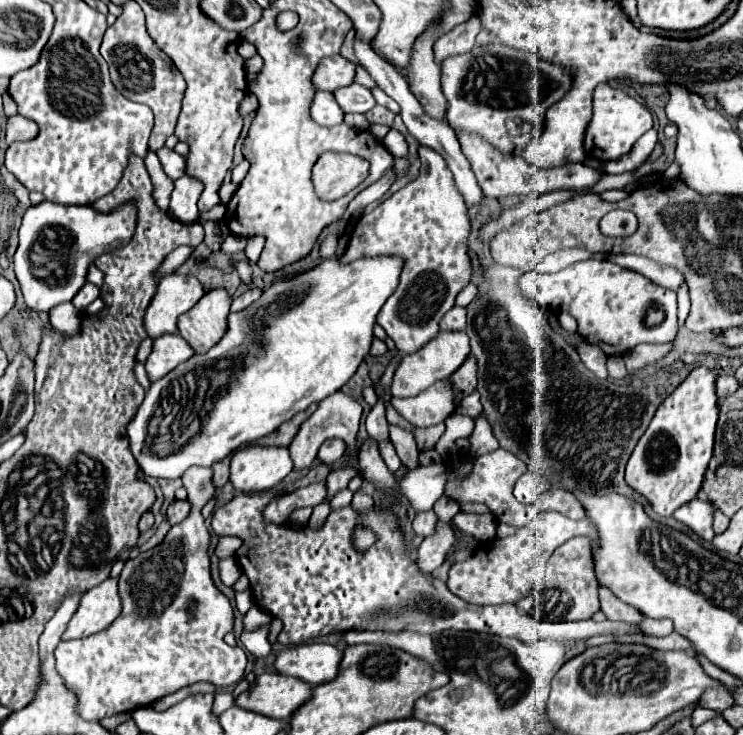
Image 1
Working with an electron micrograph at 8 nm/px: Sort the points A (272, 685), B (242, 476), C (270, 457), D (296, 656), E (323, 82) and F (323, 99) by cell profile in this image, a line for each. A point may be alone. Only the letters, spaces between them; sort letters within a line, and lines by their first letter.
A
B C
D
E
F

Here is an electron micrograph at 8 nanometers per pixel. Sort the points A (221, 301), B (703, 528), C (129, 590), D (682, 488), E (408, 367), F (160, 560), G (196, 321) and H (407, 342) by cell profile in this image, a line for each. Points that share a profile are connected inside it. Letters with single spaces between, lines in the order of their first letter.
A G
B
C F
D
E
H

